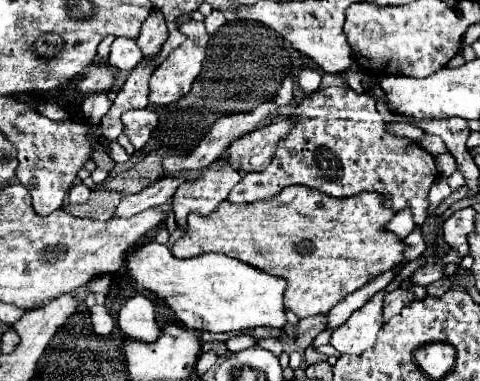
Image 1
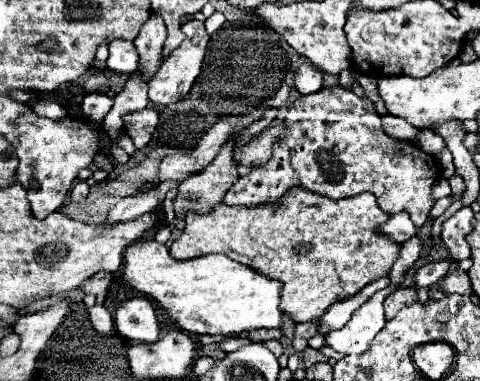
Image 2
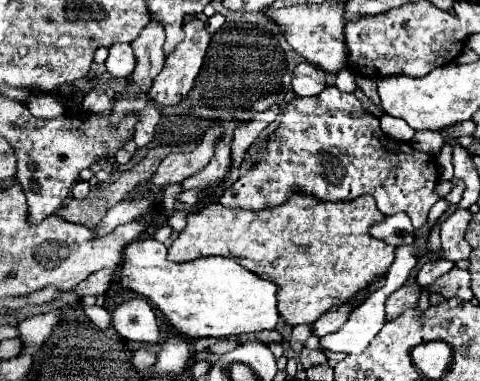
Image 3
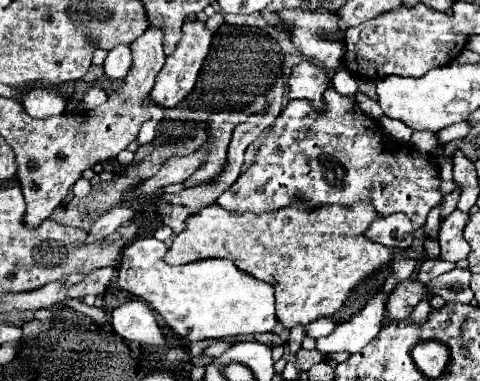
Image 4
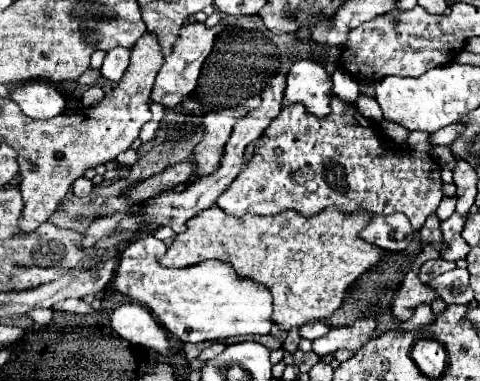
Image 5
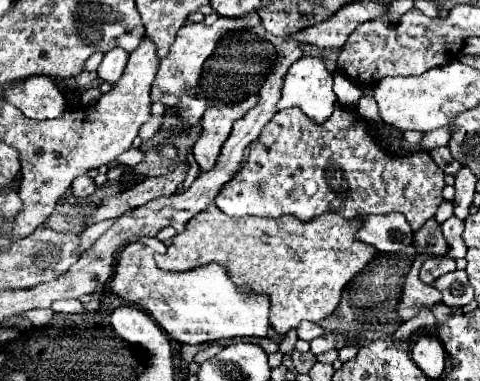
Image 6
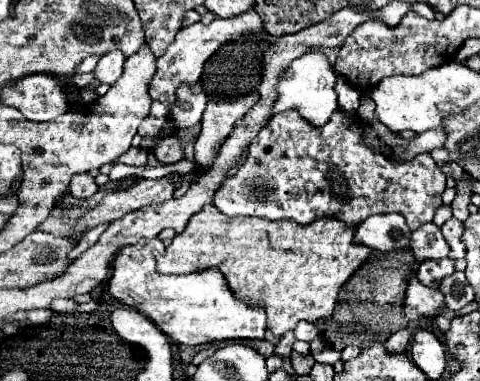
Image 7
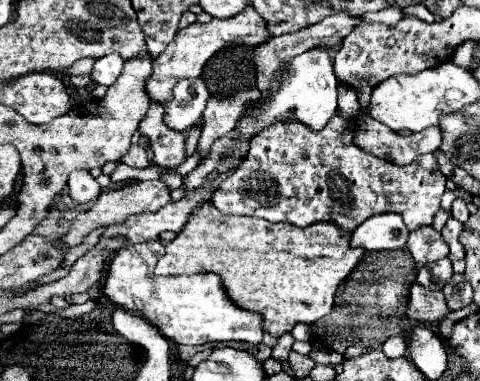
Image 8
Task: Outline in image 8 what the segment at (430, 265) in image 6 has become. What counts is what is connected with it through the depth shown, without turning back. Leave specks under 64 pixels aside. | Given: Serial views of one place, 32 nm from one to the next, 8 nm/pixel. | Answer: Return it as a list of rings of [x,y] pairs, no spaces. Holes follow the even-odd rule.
[[[448,258],[424,264],[418,272],[420,286],[428,290],[442,290],[450,278],[452,278],[452,262]]]

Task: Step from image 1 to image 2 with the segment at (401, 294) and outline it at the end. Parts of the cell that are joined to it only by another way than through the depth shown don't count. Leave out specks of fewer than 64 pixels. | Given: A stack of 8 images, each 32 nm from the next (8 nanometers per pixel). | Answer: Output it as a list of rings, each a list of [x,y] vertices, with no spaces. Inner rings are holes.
[[[402,286],[398,288],[396,292],[392,292],[386,302],[384,302],[384,308],[386,308],[386,320],[392,320],[392,316],[396,316],[404,306],[408,304],[414,304],[418,300],[418,294],[416,294],[416,286]]]

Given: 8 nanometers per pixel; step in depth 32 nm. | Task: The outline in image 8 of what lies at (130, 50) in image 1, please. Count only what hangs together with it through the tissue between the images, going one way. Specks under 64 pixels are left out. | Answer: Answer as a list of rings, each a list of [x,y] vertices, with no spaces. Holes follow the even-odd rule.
[[[110,54],[110,56],[104,56],[100,60],[94,62],[94,68],[92,68],[92,74],[90,74],[90,80],[94,84],[102,84],[102,86],[110,86],[116,82],[116,78],[120,76],[122,72],[122,58],[118,54]]]

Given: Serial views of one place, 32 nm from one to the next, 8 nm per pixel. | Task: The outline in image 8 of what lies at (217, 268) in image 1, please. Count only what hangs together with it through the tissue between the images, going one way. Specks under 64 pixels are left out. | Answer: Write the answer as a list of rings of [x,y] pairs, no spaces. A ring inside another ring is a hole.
[[[158,240],[142,244],[128,244],[114,252],[108,262],[102,292],[114,304],[128,312],[140,314],[152,322],[162,336],[176,344],[202,346],[208,342],[262,342],[262,322],[258,314],[238,308],[226,294],[216,274],[194,274],[194,276],[154,276],[152,270],[165,247]]]

